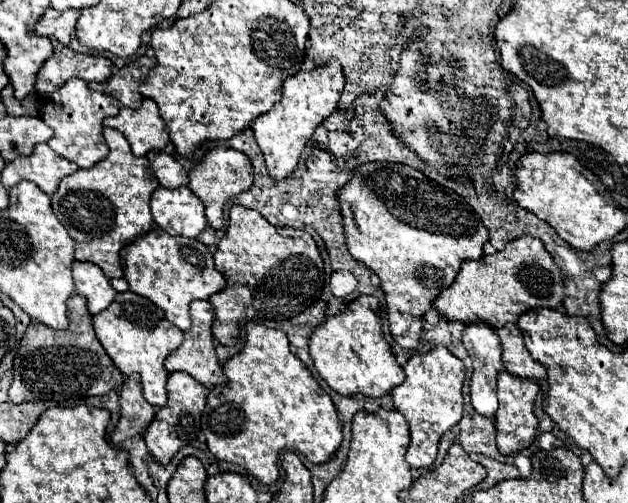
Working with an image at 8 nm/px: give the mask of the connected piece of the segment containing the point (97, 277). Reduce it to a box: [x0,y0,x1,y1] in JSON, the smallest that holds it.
[73,263,117,315]

